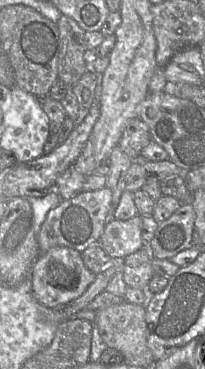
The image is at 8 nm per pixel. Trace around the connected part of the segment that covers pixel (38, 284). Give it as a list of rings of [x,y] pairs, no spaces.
[[[57,246],[40,253],[32,267],[32,290],[35,298],[44,306],[56,307],[80,297],[95,281],[96,274],[85,265],[79,251]]]

